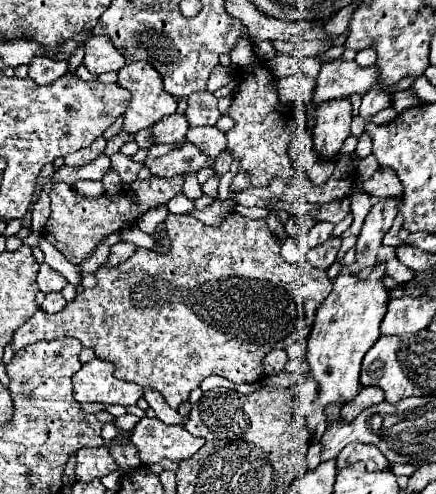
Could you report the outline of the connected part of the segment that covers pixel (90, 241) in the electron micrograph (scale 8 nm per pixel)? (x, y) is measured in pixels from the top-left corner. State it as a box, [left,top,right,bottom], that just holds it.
[43,176,183,264]

